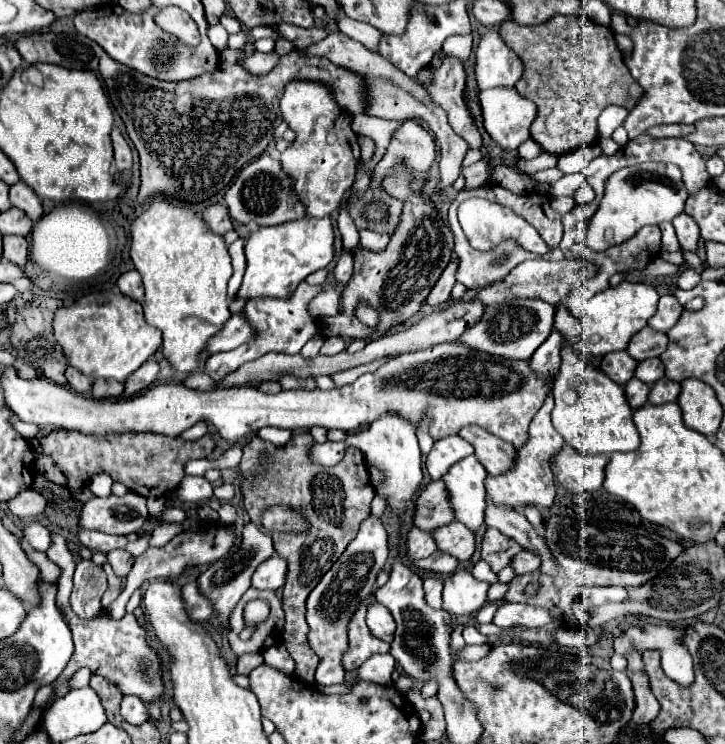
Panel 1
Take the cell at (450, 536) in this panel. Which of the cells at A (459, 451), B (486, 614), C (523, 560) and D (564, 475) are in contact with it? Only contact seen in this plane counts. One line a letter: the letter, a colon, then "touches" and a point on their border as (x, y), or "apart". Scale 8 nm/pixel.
A: apart
B: apart
C: apart
D: apart

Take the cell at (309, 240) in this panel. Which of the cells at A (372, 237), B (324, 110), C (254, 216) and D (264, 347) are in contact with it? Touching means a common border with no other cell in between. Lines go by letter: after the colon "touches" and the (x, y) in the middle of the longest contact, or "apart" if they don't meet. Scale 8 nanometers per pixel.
A: apart
B: touches (317, 217)
C: touches (282, 222)
D: touches (278, 298)

